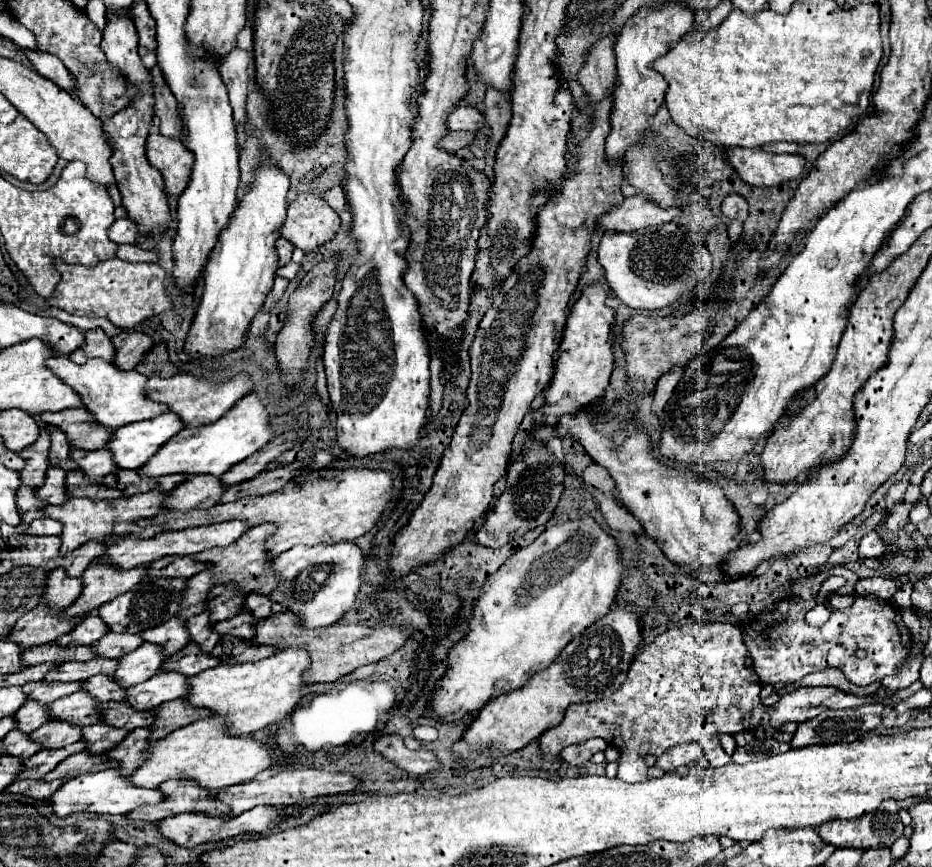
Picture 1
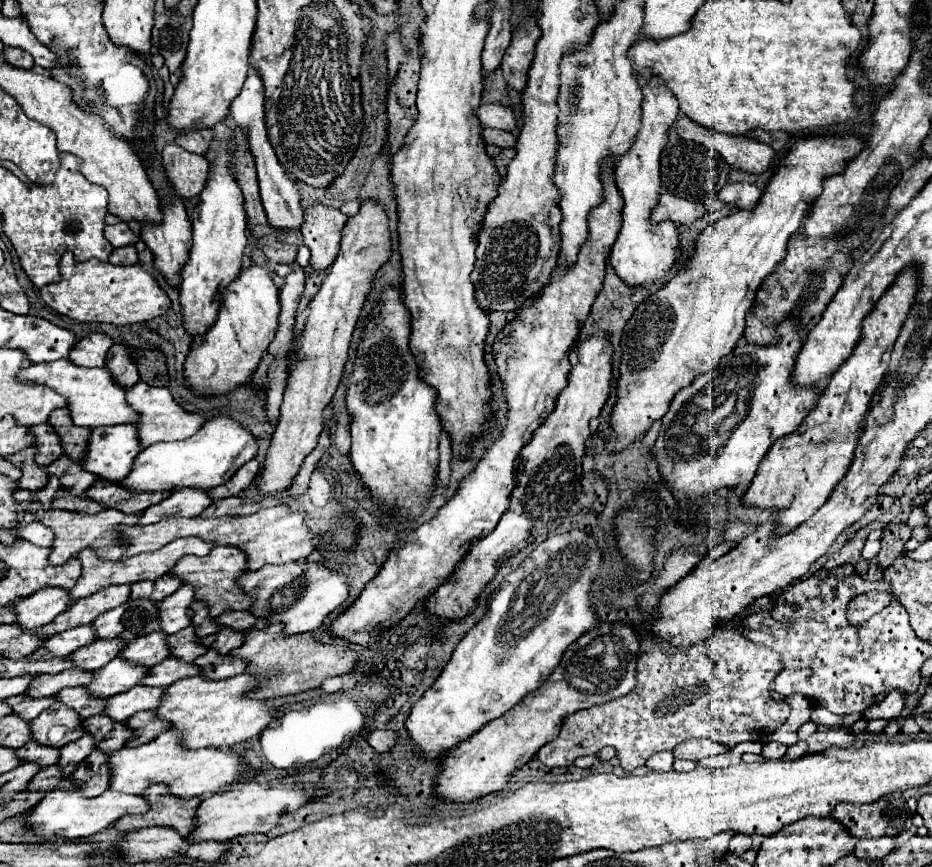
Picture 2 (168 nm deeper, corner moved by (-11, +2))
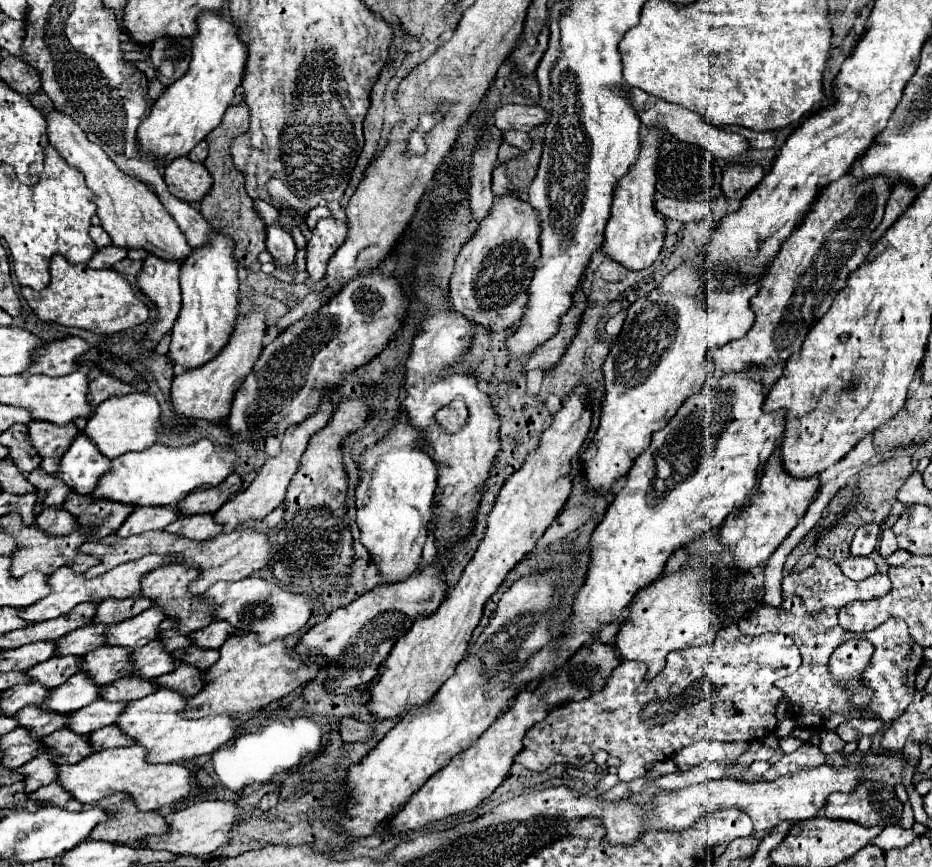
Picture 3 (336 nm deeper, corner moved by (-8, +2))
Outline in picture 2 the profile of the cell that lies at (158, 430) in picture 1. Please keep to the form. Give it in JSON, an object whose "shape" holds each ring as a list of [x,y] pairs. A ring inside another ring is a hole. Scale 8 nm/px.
{"shape":[[[132,424],[92,428],[92,436],[88,438],[88,456],[82,460],[82,468],[106,482],[120,482],[128,476],[140,450],[142,444]]]}

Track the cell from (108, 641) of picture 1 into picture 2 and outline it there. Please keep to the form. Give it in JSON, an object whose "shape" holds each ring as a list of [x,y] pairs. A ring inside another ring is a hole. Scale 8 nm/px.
{"shape":[[[94,640],[92,644],[82,646],[70,654],[72,660],[76,660],[74,668],[84,672],[98,670],[104,664],[108,664],[114,656],[118,656],[122,644],[122,640]]]}

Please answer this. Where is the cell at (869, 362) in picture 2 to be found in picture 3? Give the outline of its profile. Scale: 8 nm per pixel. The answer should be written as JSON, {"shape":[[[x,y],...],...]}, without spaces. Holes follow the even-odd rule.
{"shape":[[[779,446],[771,454],[765,474],[759,482],[761,494],[751,498],[749,506],[733,510],[727,518],[725,524],[721,526],[721,540],[725,546],[733,548],[735,554],[735,566],[739,570],[749,570],[755,568],[759,562],[767,560],[779,544],[789,536],[789,532],[799,524],[799,520],[805,516],[809,504],[819,492],[819,476],[809,476],[809,478],[795,478],[783,468],[781,460],[781,450]]]}

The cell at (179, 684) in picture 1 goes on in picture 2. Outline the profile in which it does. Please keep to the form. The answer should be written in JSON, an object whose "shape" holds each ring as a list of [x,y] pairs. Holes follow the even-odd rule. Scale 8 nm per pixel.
{"shape":[[[136,686],[124,694],[112,696],[108,700],[108,708],[104,708],[104,714],[112,716],[112,720],[124,722],[140,710],[154,710],[160,704],[162,696],[164,696],[164,688]]]}

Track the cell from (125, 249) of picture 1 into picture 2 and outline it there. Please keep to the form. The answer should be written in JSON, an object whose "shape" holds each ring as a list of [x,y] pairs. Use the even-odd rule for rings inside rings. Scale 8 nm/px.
{"shape":[[[122,246],[122,248],[114,248],[112,250],[112,256],[108,258],[110,264],[116,264],[116,266],[128,266],[128,264],[136,264],[138,258],[136,258],[136,248],[134,246]]]}

